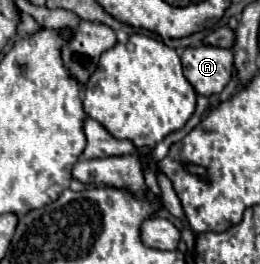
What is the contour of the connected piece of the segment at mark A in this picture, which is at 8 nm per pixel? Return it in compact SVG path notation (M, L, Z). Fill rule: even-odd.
M200 45L188 47L182 53L184 77L200 95L216 95L228 85L234 67L234 55L230 49Z

